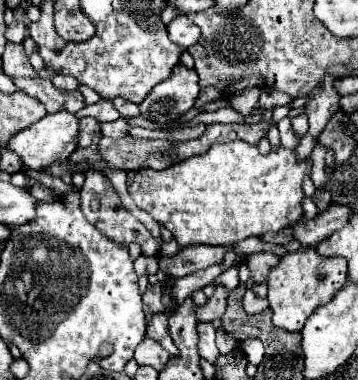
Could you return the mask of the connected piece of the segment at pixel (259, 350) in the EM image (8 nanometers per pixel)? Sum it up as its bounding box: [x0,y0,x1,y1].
[241,340,263,364]

